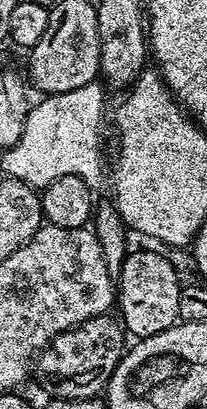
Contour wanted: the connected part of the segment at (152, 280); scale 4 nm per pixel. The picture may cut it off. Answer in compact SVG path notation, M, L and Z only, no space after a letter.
M130 251L115 276L115 304L118 309L121 307L119 319L126 333L133 338L144 338L172 328L179 320L182 287L176 266L163 253Z

